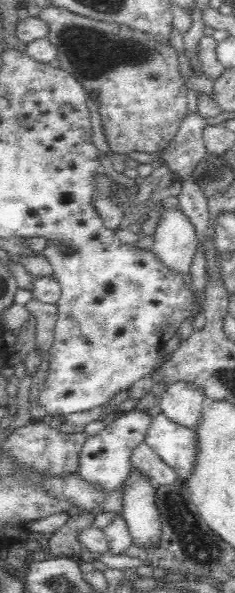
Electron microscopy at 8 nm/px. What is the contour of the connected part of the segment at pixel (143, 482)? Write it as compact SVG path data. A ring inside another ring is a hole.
M131 473L123 489L121 514L129 523L133 545L145 549L160 532L158 511L154 502L155 487L143 473Z

